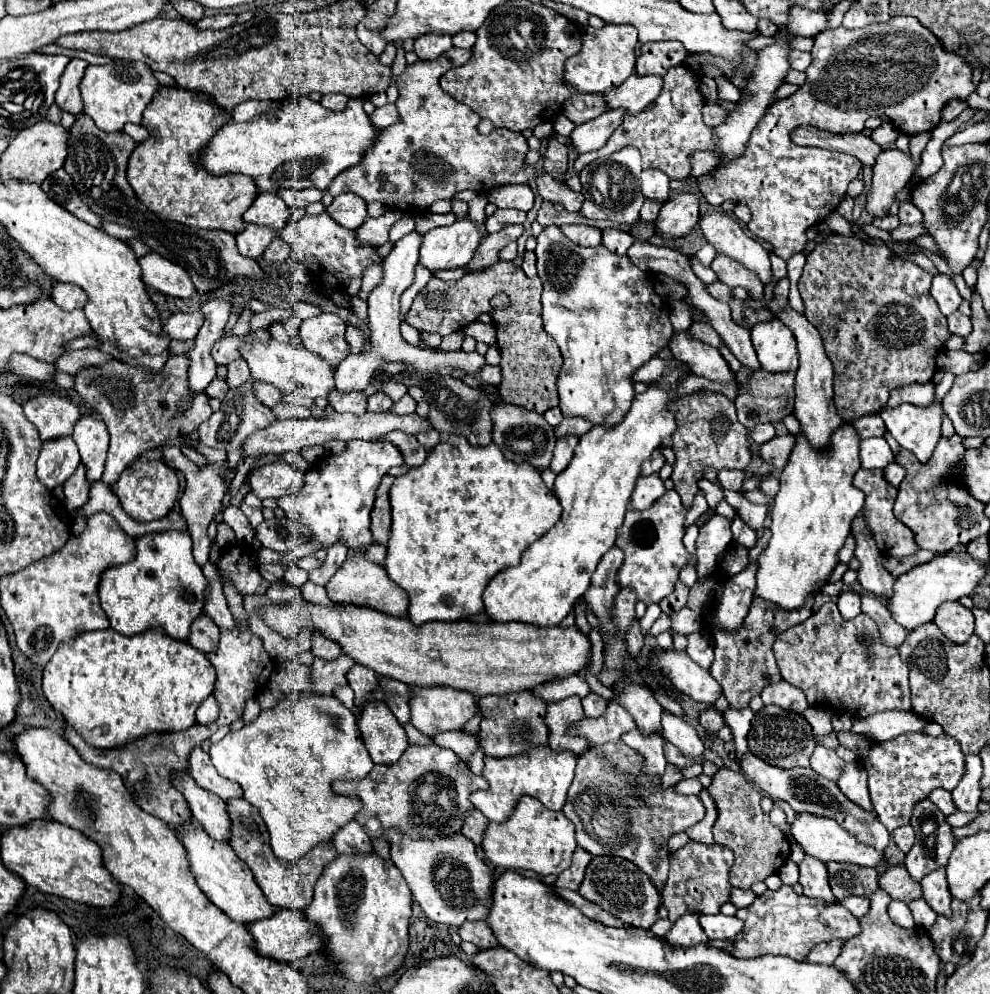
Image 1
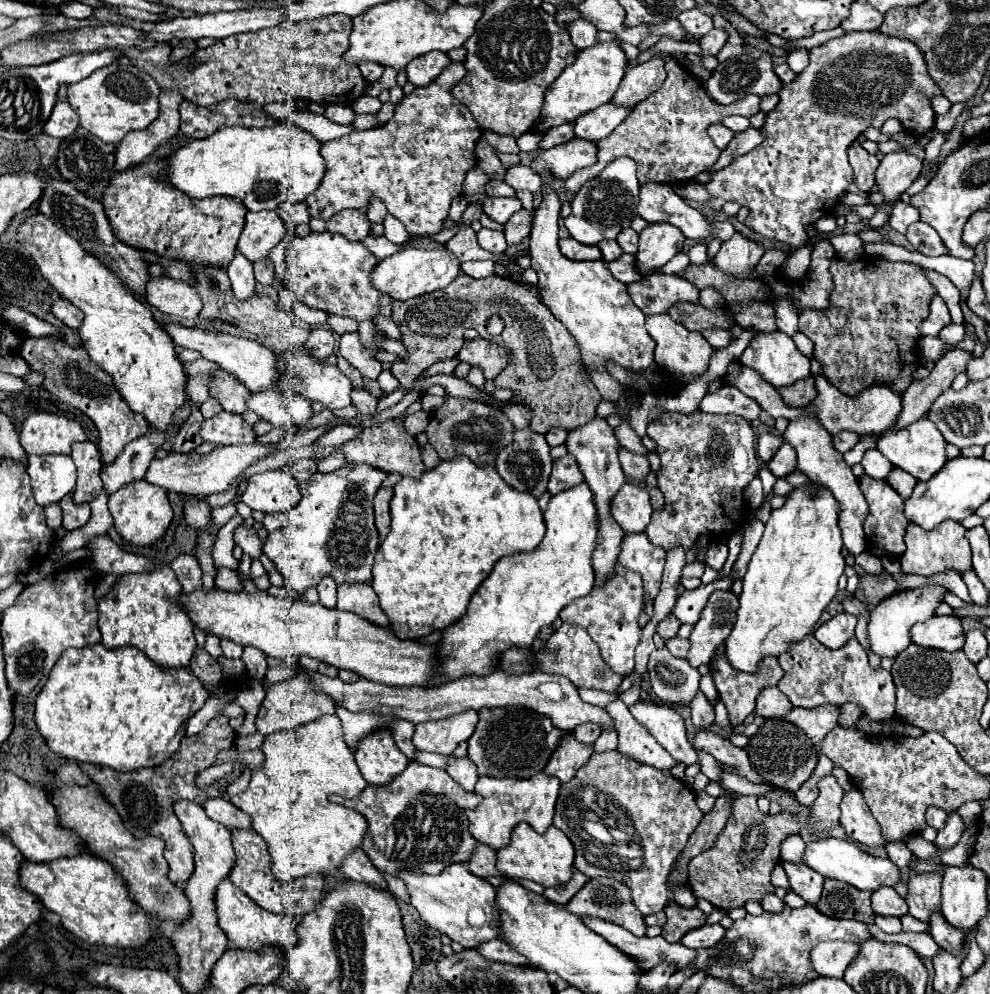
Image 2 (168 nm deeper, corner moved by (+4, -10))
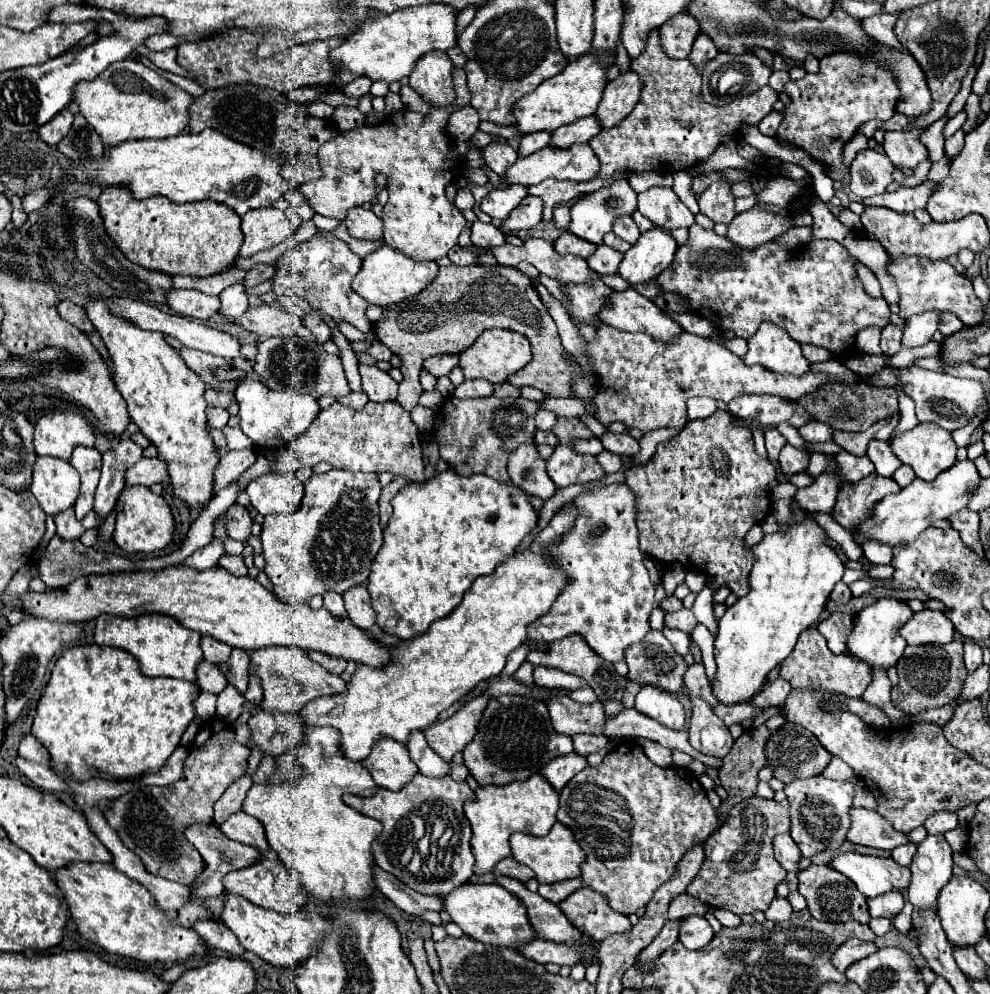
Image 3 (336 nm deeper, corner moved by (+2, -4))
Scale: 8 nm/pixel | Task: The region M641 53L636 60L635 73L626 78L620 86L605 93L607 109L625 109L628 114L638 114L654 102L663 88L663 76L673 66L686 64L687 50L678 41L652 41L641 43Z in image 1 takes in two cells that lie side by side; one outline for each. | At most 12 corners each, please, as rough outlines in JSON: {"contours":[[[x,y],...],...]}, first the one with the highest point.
{"contours":[[[678,41],[640,45],[635,74],[663,77],[686,64]],[[631,74],[605,93],[607,109],[638,114],[654,102],[663,77]]]}

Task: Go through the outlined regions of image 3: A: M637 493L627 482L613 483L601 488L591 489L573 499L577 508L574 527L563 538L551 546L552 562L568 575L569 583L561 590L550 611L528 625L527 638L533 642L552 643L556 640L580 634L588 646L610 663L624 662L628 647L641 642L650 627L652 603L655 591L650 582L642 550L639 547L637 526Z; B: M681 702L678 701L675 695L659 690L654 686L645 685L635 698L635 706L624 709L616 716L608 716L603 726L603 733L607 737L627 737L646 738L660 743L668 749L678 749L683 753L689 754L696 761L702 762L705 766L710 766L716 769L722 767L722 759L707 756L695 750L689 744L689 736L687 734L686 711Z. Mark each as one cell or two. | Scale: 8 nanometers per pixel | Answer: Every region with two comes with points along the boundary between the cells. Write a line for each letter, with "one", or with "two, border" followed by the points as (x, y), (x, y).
A: one
B: two, border (633, 707), (670, 729), (686, 731)

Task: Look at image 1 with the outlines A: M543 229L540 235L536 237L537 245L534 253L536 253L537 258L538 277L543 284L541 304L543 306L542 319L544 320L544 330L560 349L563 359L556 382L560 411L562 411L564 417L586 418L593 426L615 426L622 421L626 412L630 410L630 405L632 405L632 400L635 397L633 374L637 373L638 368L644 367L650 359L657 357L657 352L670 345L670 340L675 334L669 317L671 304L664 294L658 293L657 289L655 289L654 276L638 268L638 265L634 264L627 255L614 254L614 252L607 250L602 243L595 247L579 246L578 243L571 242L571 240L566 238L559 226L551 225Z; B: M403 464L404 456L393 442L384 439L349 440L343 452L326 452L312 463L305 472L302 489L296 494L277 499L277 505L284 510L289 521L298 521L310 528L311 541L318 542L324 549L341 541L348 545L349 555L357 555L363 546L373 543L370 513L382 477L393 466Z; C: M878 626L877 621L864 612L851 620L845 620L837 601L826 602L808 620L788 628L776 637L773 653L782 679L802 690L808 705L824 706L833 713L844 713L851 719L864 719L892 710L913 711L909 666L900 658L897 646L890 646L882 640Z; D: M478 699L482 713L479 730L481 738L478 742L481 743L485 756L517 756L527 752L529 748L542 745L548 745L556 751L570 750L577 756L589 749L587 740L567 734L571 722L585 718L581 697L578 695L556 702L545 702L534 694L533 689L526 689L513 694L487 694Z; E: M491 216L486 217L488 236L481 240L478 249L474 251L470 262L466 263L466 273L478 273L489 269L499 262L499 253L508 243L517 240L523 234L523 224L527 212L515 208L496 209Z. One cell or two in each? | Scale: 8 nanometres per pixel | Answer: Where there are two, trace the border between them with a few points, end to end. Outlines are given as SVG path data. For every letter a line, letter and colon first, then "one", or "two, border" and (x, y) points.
A: one
B: one
C: one
D: two, border (546, 702), (544, 723), (548, 731), (547, 744)
E: two, border (521, 225), (509, 224), (489, 233)

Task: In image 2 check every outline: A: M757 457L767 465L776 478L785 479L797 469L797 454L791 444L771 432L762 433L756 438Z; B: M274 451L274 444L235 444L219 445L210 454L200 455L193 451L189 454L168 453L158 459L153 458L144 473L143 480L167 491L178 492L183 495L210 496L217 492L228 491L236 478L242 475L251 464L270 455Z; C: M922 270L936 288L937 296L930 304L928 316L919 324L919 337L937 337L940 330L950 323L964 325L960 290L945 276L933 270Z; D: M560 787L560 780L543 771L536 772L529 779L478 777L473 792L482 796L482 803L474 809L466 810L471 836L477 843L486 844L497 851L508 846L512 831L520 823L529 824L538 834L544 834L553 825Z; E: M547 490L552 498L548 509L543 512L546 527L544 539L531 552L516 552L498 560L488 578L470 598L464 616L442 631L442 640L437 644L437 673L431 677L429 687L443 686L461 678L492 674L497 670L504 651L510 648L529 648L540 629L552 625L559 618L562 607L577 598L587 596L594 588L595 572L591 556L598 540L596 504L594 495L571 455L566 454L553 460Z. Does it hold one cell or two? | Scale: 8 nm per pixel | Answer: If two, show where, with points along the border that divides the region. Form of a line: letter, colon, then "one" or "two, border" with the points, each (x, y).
A: two, border (783, 442), (773, 454), (766, 464)
B: one
C: two, border (937, 295), (946, 304), (951, 322)
D: one
E: two, border (584, 482), (582, 481), (552, 496)

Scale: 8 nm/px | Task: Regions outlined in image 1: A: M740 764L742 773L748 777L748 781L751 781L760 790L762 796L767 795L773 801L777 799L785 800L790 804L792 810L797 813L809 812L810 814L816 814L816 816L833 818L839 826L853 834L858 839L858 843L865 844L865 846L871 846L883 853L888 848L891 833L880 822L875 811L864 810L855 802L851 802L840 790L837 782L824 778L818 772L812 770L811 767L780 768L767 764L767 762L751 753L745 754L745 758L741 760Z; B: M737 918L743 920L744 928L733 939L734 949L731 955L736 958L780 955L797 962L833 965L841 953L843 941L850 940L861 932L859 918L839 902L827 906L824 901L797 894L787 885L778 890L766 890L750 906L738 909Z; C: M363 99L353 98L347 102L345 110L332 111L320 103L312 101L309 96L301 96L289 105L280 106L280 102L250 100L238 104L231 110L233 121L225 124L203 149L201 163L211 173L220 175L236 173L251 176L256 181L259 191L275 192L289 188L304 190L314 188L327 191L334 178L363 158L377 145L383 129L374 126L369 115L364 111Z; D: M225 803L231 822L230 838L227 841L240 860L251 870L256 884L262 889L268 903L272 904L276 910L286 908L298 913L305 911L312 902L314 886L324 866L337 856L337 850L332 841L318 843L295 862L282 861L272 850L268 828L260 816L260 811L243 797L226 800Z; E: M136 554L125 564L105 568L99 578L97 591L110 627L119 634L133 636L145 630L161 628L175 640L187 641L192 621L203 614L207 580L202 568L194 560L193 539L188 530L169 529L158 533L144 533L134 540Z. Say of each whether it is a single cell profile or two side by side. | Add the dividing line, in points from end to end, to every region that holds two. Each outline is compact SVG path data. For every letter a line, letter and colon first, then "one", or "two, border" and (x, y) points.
A: one
B: two, border (842, 941), (830, 940), (818, 943), (805, 956), (805, 960)
C: two, border (279, 106), (274, 106), (266, 111), (257, 113), (250, 119), (240, 122), (233, 121)
D: one
E: one

